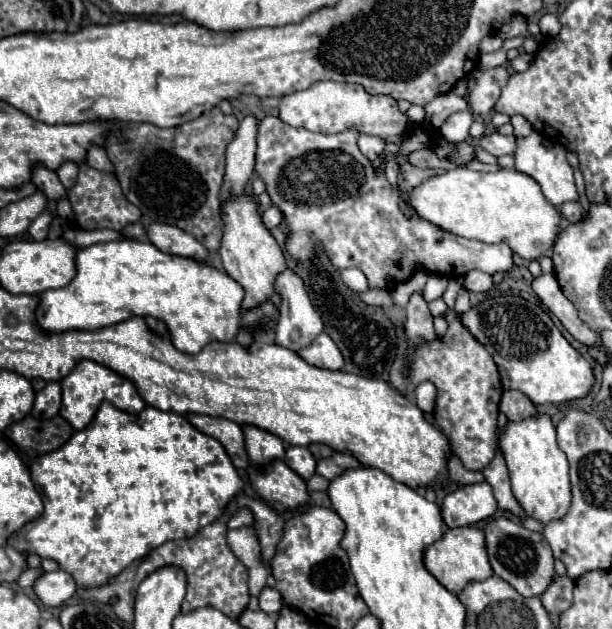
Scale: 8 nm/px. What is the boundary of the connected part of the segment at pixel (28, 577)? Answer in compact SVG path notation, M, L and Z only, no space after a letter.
M33 568L33 570L25 570L25 572L21 572L21 576L17 578L17 584L19 584L21 588L31 588L31 586L33 586L33 582L35 582L39 576L41 576L39 568Z

